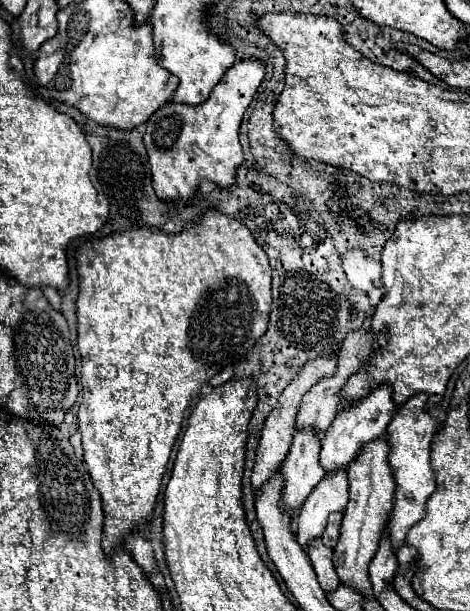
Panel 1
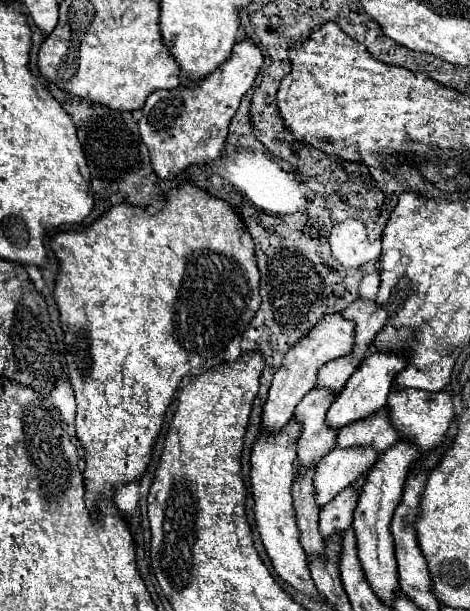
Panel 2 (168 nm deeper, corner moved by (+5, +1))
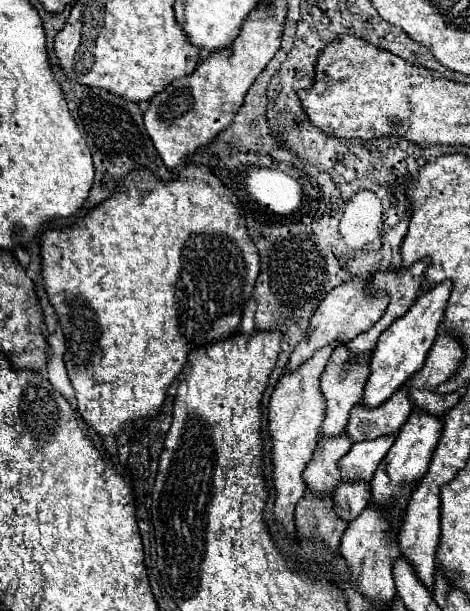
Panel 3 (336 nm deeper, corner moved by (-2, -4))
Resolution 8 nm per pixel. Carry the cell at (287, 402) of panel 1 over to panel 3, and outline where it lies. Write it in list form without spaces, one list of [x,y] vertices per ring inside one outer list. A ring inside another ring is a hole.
[[[350,279],[344,285],[336,287],[322,301],[320,311],[316,311],[314,317],[312,317],[312,323],[308,327],[306,339],[300,341],[298,347],[292,351],[292,357],[290,357],[284,373],[294,373],[304,361],[308,361],[316,351],[320,351],[326,345],[336,347],[336,345],[344,345],[344,343],[352,341],[358,333],[370,329],[380,319],[380,315],[384,313],[386,305],[388,305],[388,297],[384,297],[384,295],[368,297],[366,295],[366,283],[368,283],[368,279]]]

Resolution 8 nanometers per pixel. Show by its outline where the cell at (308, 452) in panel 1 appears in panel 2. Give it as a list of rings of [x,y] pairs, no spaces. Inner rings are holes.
[[[325,388],[309,390],[295,410],[295,418],[301,422],[301,436],[297,440],[297,466],[305,470],[317,464],[329,450],[335,448],[337,432],[325,428],[325,412],[335,398]]]

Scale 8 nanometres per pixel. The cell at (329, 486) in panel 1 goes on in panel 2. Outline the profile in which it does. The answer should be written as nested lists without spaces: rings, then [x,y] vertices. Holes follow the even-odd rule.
[[[337,448],[329,452],[319,464],[315,472],[315,494],[317,504],[323,506],[331,502],[343,488],[351,486],[357,476],[363,476],[373,462],[377,460],[377,452],[373,448]]]

